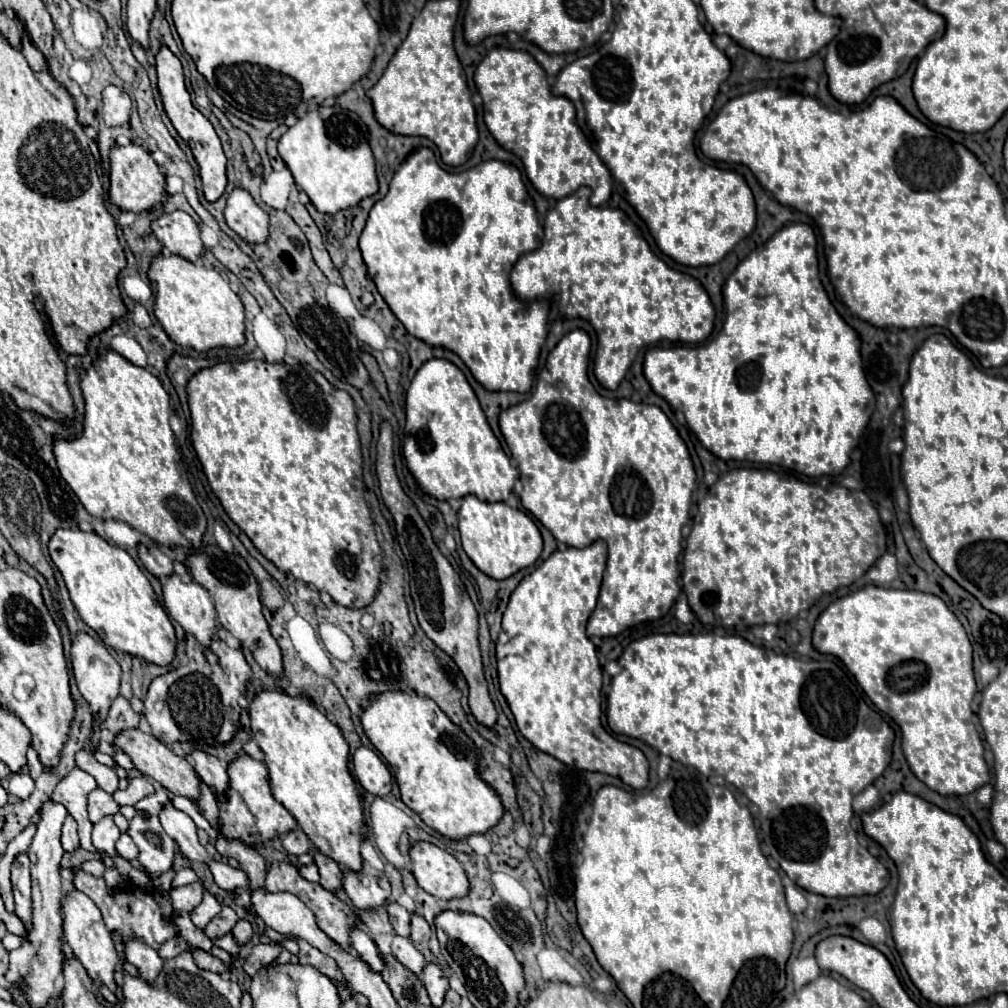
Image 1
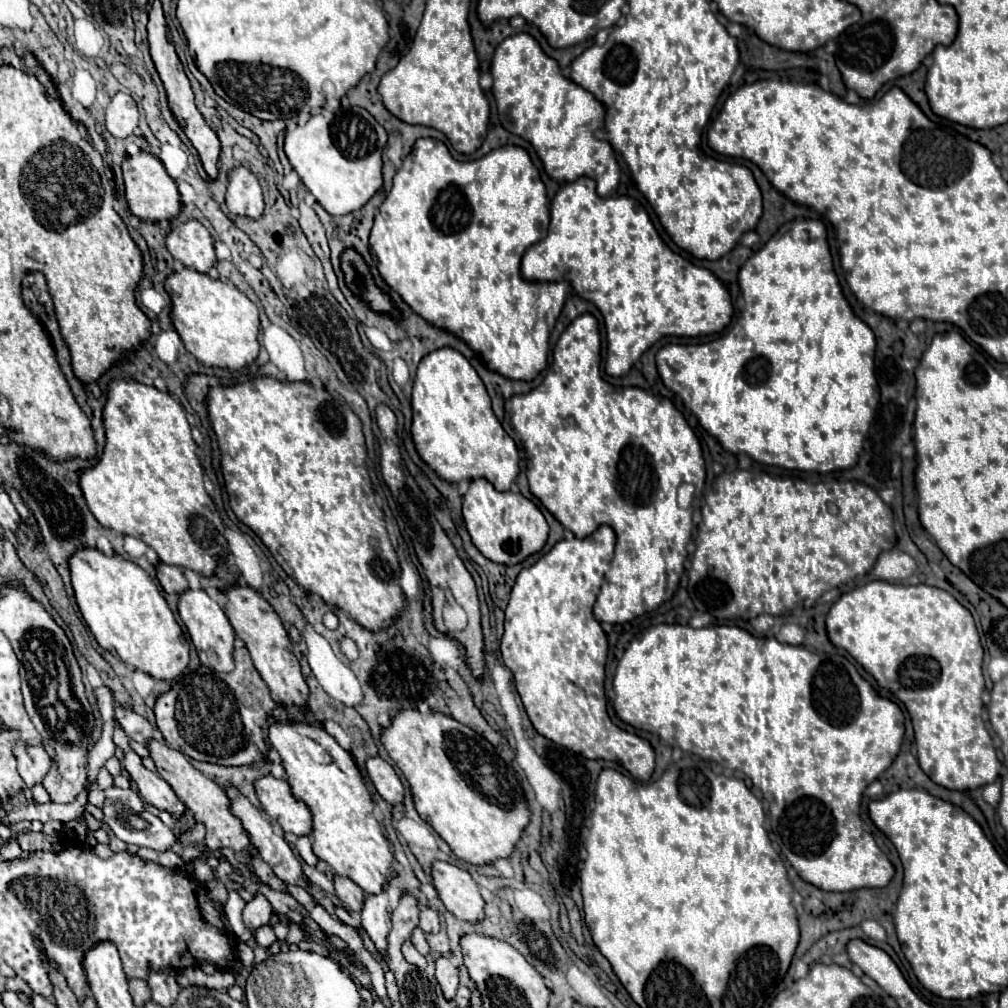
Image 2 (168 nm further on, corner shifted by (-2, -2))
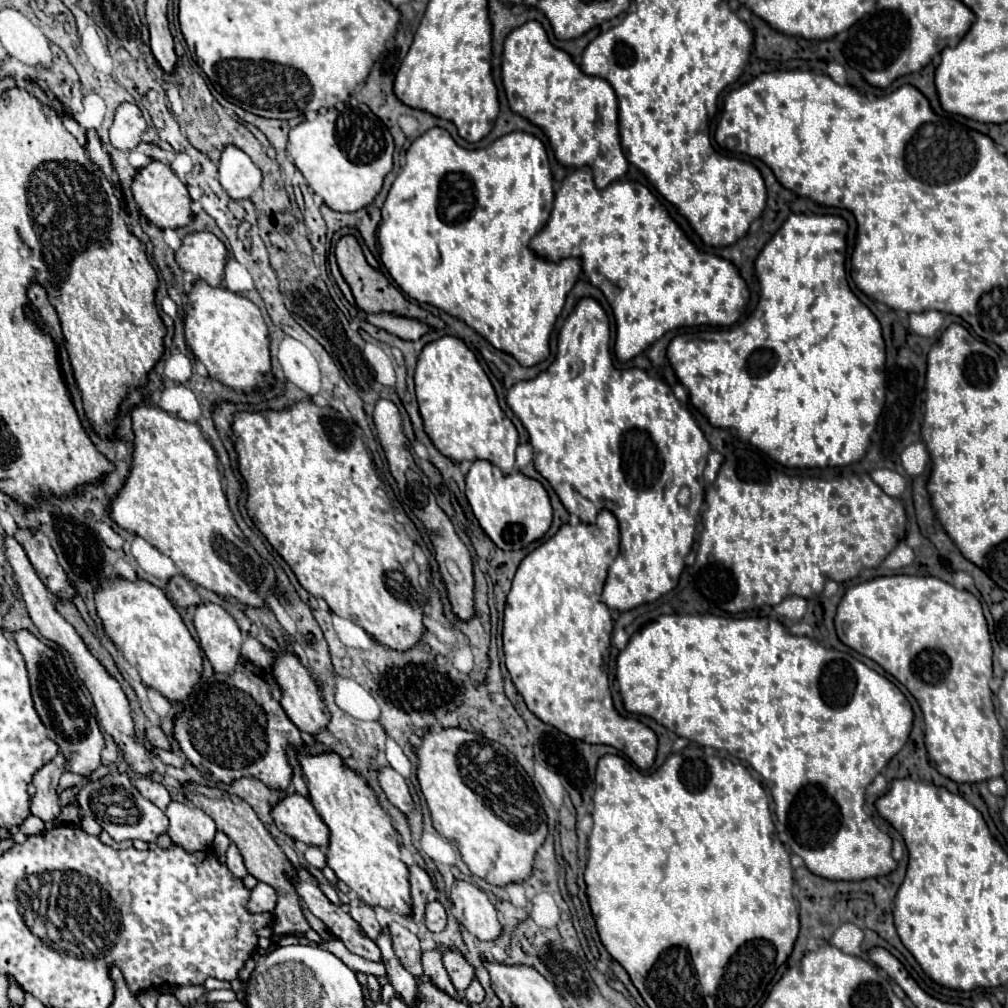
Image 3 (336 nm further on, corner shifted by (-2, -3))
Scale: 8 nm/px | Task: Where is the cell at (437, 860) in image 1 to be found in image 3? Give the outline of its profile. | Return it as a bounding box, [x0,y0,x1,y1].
[451,882,501,940]

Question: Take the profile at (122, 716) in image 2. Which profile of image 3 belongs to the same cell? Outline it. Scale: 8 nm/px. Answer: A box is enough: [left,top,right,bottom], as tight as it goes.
[147,726,171,750]

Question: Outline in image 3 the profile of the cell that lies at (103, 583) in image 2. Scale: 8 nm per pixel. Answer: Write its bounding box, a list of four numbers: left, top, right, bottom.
[95,578,203,702]

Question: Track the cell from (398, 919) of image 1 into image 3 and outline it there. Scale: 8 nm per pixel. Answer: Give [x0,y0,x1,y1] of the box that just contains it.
[423,952,457,998]

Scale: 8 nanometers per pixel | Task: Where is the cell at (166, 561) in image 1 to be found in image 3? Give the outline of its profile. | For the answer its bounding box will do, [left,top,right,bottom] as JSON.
[169,574,201,608]

